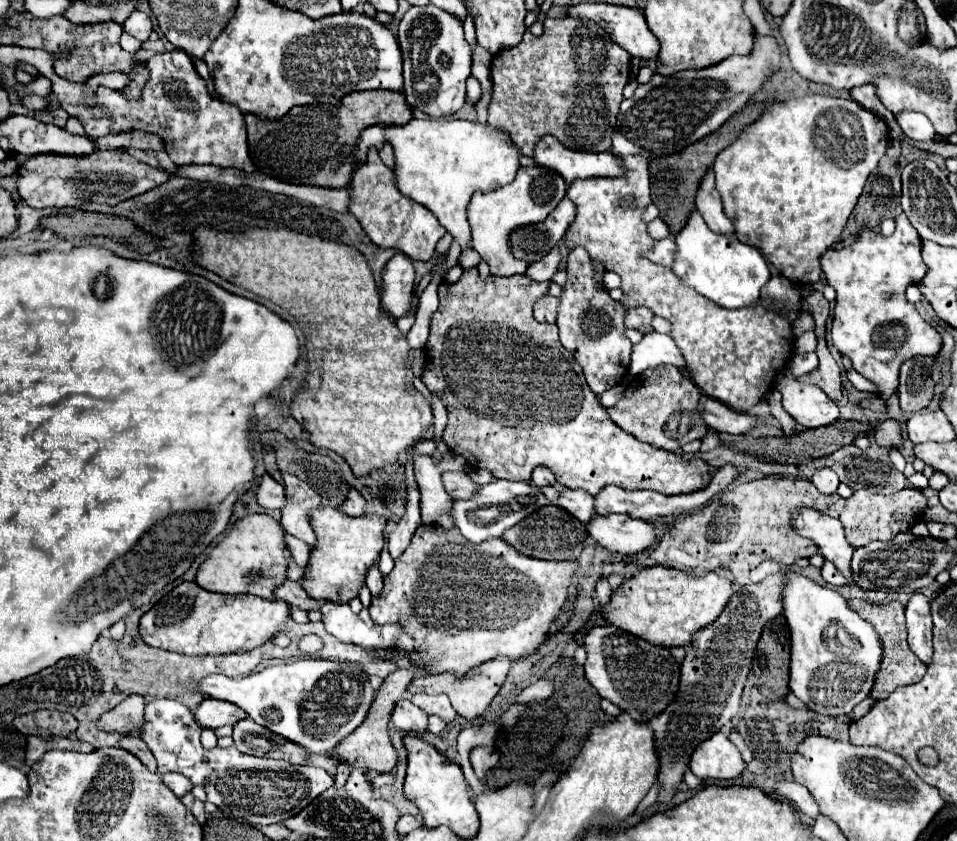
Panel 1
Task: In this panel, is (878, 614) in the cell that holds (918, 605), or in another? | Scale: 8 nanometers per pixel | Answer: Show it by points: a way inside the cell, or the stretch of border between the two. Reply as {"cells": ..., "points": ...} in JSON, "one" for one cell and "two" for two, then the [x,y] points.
{"cells":"two","points":[[905,607],[908,645],[914,652],[914,655],[927,666]]}

